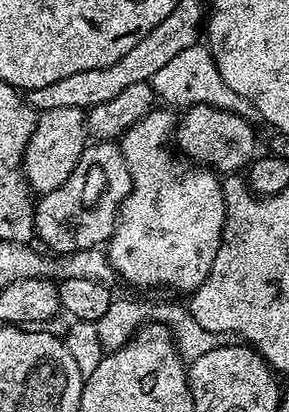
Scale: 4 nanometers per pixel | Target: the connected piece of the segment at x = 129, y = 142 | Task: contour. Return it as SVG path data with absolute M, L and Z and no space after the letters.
M153 108L149 114L142 116L142 120L138 120L138 124L131 126L118 142L132 177L132 191L120 206L116 227L106 243L106 253L121 279L125 278L130 285L141 286L144 290L152 290L155 286L169 286L172 290L185 292L197 290L206 280L214 264L214 256L218 256L220 251L220 239L224 236L224 217L228 214L228 205L224 203L221 179L217 171L168 151L168 142L170 146L177 125L177 115L171 109Z

